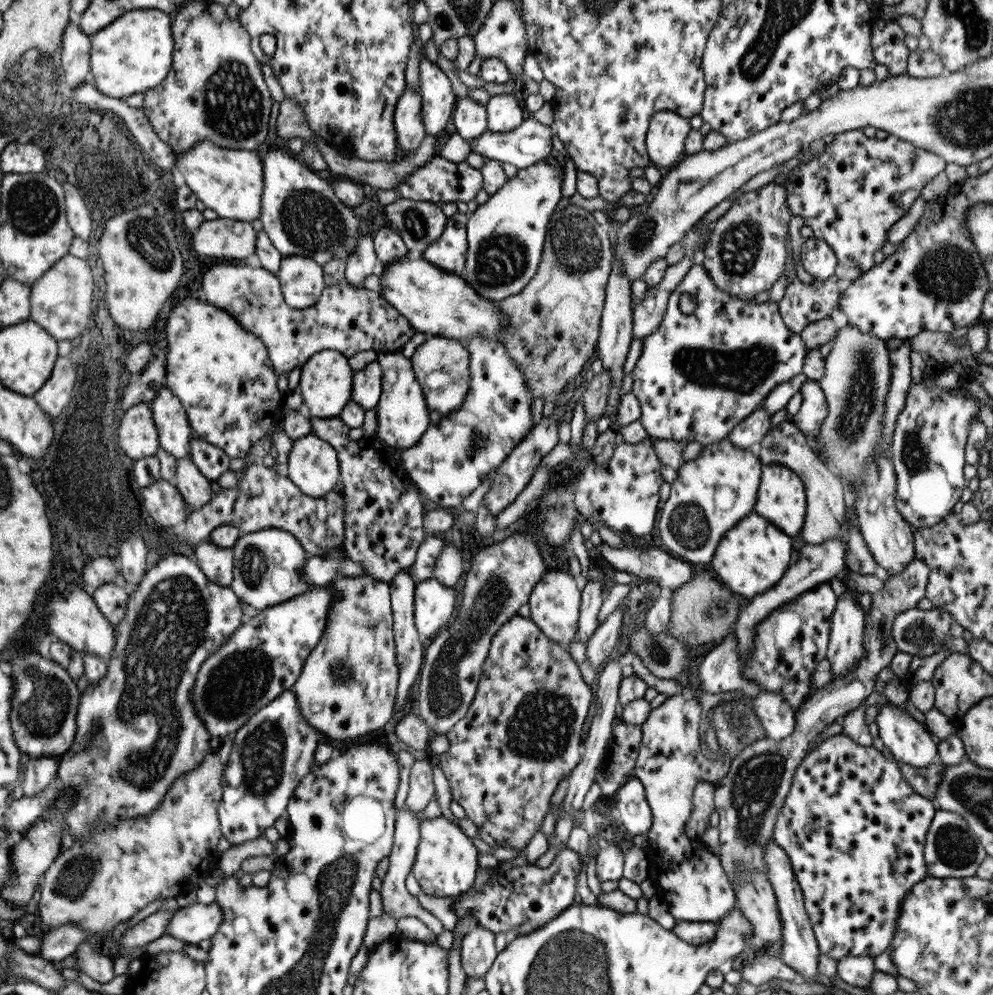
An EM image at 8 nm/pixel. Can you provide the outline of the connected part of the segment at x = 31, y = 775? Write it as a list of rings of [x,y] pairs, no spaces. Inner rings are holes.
[[[57,755],[30,758],[26,761],[21,781],[23,794],[32,797],[41,792],[55,778],[57,765]]]

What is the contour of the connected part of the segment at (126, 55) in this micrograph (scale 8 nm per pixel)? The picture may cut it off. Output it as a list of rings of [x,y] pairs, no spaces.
[[[153,8],[135,9],[124,12],[111,24],[89,35],[89,81],[101,94],[117,99],[156,87],[171,66],[171,19],[172,14]]]

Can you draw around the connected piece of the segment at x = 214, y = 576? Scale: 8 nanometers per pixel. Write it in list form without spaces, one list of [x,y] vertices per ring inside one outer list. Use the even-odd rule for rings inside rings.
[[[211,542],[196,545],[193,554],[199,570],[215,584],[229,587],[232,581],[232,550]]]

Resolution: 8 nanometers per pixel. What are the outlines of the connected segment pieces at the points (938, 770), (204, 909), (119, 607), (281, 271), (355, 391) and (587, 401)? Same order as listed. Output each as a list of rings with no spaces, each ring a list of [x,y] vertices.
[[[938,756],[935,758],[935,762],[923,768],[915,768],[901,761],[897,761],[896,763],[905,782],[908,782],[908,785],[916,793],[920,793],[921,796],[931,801],[936,784],[942,777],[943,764]]]
[[[216,900],[212,903],[203,905],[202,903],[191,904],[191,906],[180,907],[168,918],[164,934],[173,936],[177,940],[182,940],[189,945],[196,945],[200,940],[207,940],[216,933],[217,927],[221,922],[222,914]]]
[[[105,583],[99,586],[90,598],[95,602],[101,615],[115,629],[125,615],[129,591],[120,583]]]
[[[303,256],[281,257],[275,275],[285,304],[295,310],[314,305],[326,286],[322,267]]]
[[[371,361],[360,370],[353,371],[351,400],[363,410],[374,408],[381,397],[381,369],[378,362]]]
[[[608,370],[601,371],[590,380],[587,389],[580,398],[584,410],[584,424],[596,422],[603,414],[609,394],[610,374]]]

